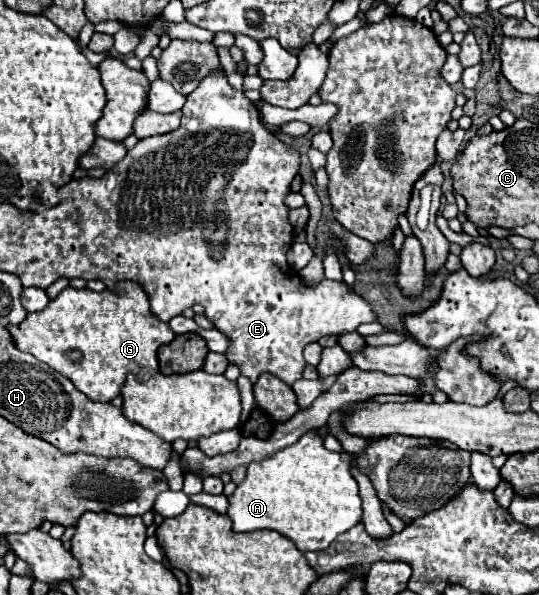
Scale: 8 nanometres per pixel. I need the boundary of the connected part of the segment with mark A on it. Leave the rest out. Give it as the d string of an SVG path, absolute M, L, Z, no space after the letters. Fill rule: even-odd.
M307 432L299 442L287 446L285 450L267 456L261 462L251 462L247 476L237 484L235 492L229 498L227 516L233 522L233 532L251 532L251 530L275 530L281 536L295 542L301 552L319 552L329 548L329 544L349 528L361 522L361 498L357 482L349 470L349 462L341 454L329 452L323 446L323 438L315 432Z

